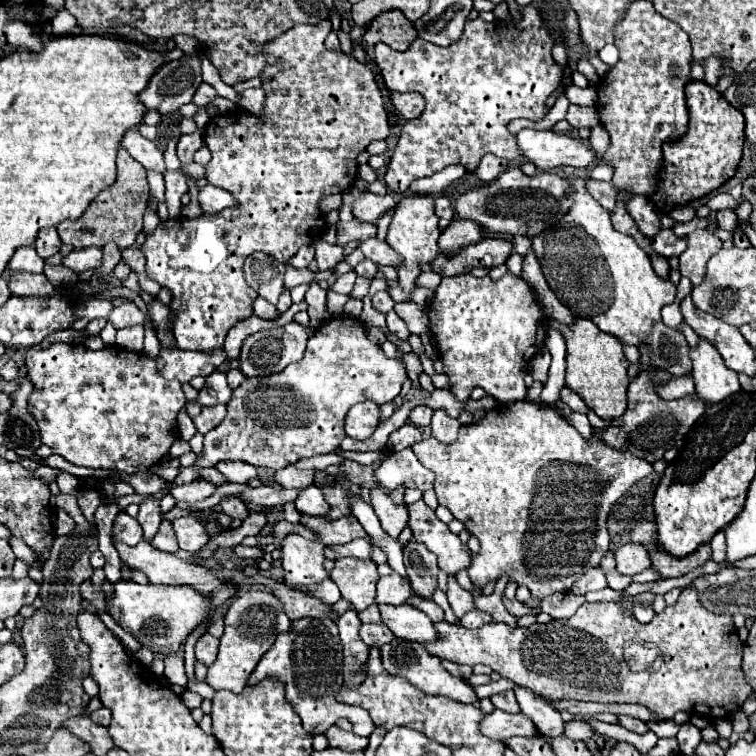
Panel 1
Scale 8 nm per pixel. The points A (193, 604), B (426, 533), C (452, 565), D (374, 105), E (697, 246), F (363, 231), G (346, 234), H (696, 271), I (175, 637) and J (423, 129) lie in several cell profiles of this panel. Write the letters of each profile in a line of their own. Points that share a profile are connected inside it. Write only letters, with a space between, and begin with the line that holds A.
A I
B C
D
E H
F G
J

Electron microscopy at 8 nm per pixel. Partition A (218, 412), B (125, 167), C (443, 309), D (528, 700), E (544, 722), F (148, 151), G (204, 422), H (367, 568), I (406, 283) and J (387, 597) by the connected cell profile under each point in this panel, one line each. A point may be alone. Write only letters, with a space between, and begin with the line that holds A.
A G
B
C
D E
F
H
I
J

